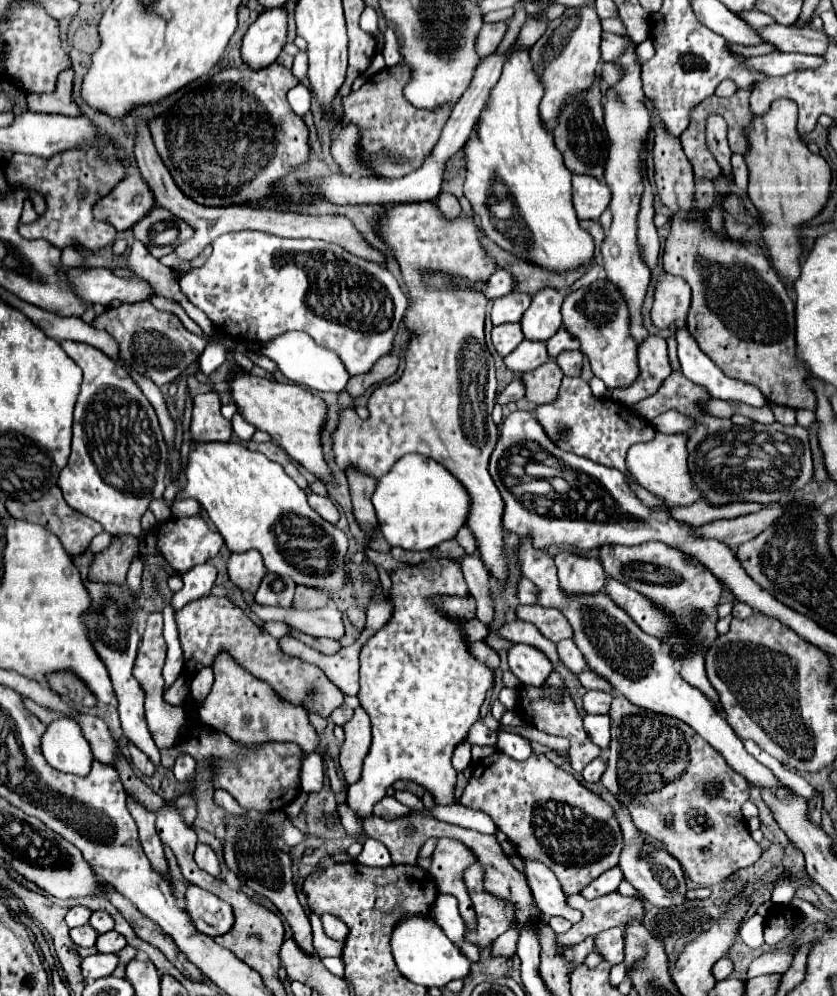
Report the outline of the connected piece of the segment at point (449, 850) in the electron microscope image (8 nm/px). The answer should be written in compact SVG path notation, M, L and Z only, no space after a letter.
M449 837L439 839L431 863L431 875L435 877L437 889L441 893L453 895L459 901L459 911L467 929L475 929L475 911L467 893L467 885L463 881L463 871L473 863L475 853L471 853L461 841Z

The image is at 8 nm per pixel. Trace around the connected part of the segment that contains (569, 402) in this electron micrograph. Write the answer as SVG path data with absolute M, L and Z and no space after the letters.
M563 377L559 399L535 409L537 421L547 435L565 451L587 457L595 463L615 467L625 473L625 453L633 443L649 441L653 437L653 425L633 415L625 405L613 399L595 399L589 383L575 377Z

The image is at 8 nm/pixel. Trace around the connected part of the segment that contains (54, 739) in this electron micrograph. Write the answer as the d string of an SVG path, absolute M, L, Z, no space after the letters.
M61 717L49 723L47 733L41 741L41 751L47 763L57 771L87 775L91 769L91 747L83 737L79 725L69 717Z

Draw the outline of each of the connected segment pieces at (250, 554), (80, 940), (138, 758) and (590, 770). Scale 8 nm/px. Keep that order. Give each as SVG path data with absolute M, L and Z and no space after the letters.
M245 551L245 553L231 555L227 563L227 573L237 589L255 593L259 581L265 575L265 565L261 561L259 551Z
M83 925L83 927L75 927L69 931L71 939L81 945L81 947L95 947L95 939L97 939L97 933L95 929L91 929L91 925Z
M129 745L129 753L131 753L133 765L135 765L143 775L153 775L153 773L155 773L155 767L153 767L153 763L149 761L149 757L147 757L145 753L141 753L135 745Z
M597 757L595 761L591 761L591 763L583 769L583 779L585 779L587 783L599 781L601 775L603 775L603 771L605 771L605 767L607 767L607 761L605 761L603 757Z

